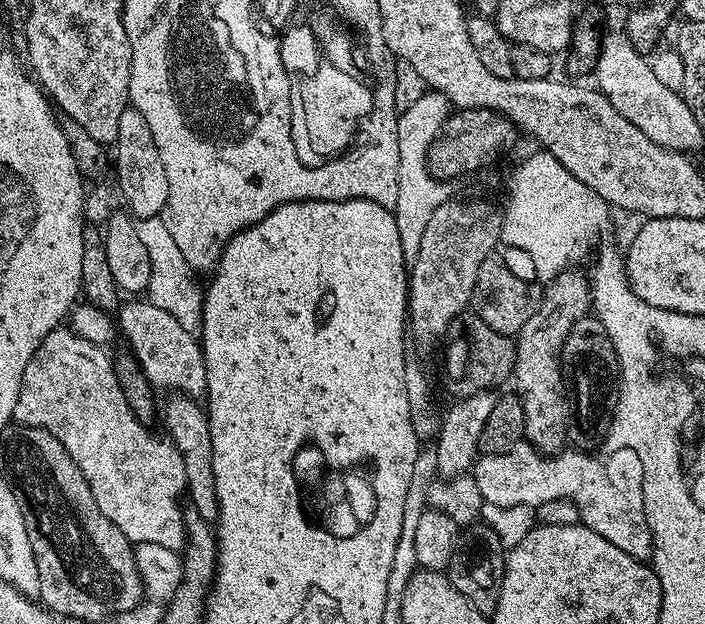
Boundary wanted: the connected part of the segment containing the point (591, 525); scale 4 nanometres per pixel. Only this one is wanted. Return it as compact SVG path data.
M521 442L497 456L481 455L470 474L478 482L485 505L505 508L518 504L535 506L551 499L569 500L577 508L579 523L618 546L618 550L647 561L653 539L644 513L642 460L629 448L617 448L611 454L603 464L596 454L579 450L545 454Z

